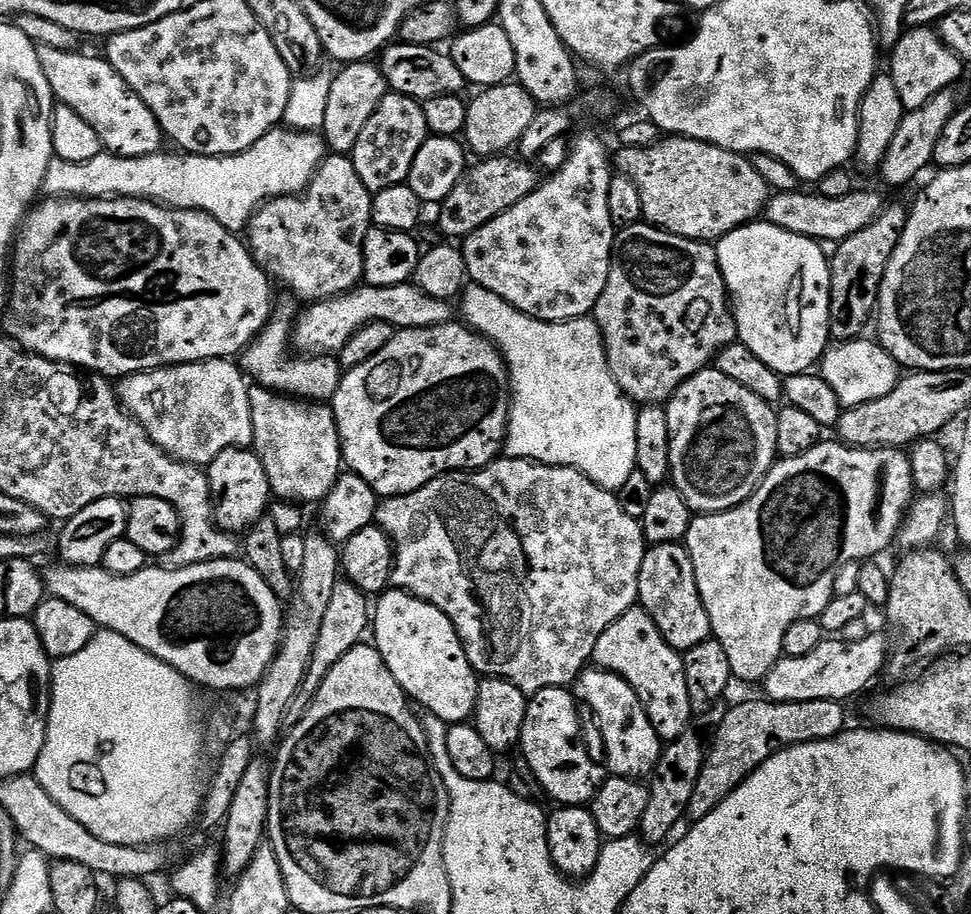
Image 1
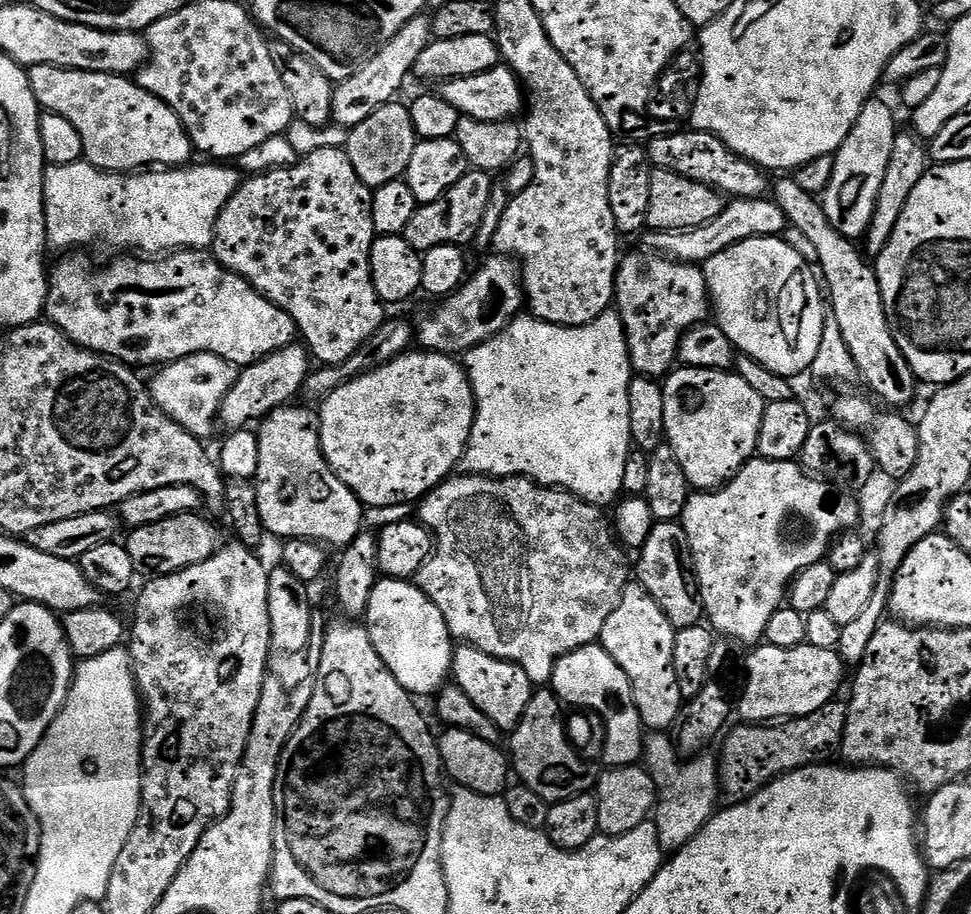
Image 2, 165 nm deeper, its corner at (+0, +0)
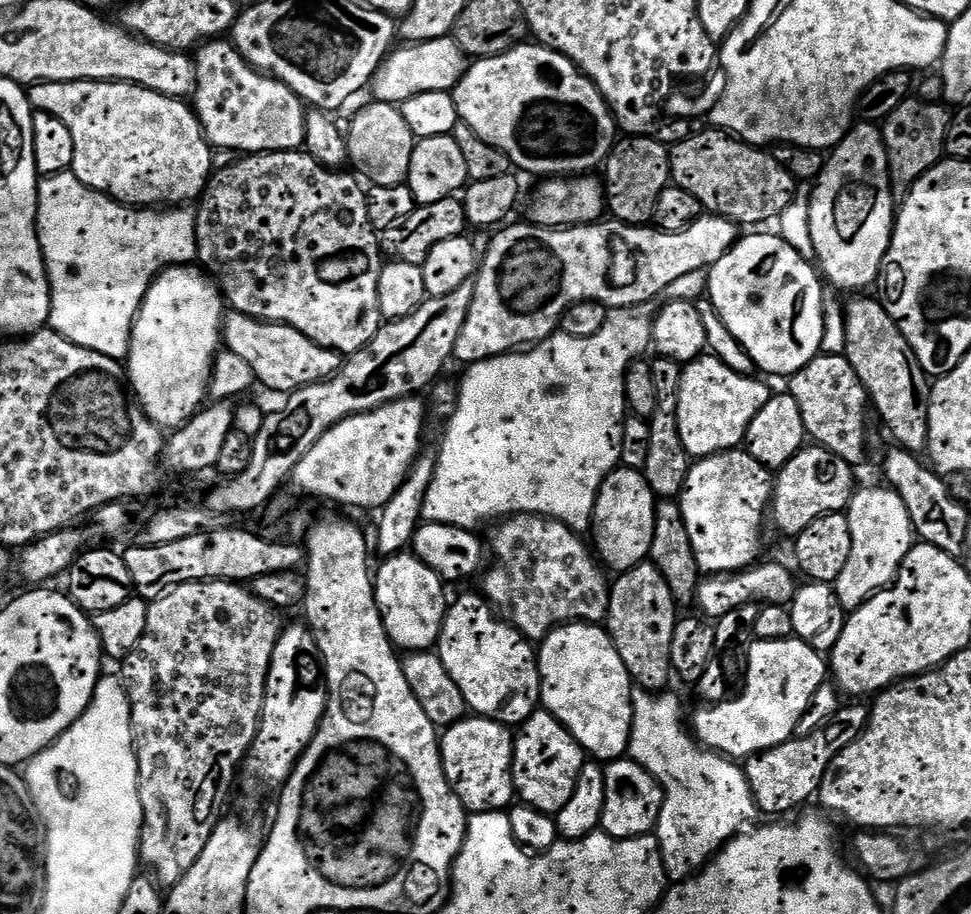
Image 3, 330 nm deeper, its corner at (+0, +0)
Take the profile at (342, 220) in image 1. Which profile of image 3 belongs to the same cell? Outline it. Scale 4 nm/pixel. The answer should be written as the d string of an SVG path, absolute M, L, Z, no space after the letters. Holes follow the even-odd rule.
M304 150L248 154L237 160L240 160L237 164L228 164L221 172L220 169L213 171L208 187L204 189L204 195L200 197L198 207L195 209L196 254L199 263L216 281L227 307L231 311L241 312L255 320L267 320L270 324L290 326L294 330L306 334L306 338L310 338L310 342L334 350L345 357L362 350L378 334L382 325L378 306L378 274L382 267L382 249L379 235L370 222L365 185L355 175L347 176L347 171L333 170L318 163Z

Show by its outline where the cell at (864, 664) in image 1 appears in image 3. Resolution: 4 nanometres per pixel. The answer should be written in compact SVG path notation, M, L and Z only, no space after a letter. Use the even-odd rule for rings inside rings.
M789 638L787 640L756 640L748 648L748 677L744 680L744 693L733 695L719 702L700 706L696 717L691 717L690 728L697 741L705 748L729 758L747 758L770 750L796 735L798 718L806 714L814 690L826 683L826 660L821 653L812 649L806 642Z

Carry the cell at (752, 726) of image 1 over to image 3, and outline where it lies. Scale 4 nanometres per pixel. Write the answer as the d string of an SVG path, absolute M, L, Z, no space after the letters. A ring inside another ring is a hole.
M852 702L852 705L841 706L824 727L814 730L814 734L793 736L765 752L747 757L742 767L754 794L754 802L761 813L769 812L769 817L780 818L783 812L795 813L799 804L815 797L820 790L820 783L830 766L830 762L839 752L846 750L864 732L868 724L870 708L864 702Z

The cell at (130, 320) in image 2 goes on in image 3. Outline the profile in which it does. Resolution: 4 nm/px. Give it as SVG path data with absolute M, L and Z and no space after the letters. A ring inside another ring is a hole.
M229 311L222 325L222 344L252 367L253 377L272 392L289 394L335 375L342 365L341 353L318 346L298 330L285 324L255 320L241 312Z

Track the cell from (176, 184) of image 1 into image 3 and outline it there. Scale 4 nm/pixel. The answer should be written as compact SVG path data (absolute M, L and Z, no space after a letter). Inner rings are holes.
M70 170L45 176L37 183L36 229L48 271L48 285L52 288L48 315L51 331L121 362L127 361L132 327L148 287L165 268L188 266L197 259L196 213L191 207L168 206L157 210L152 206L120 204L86 186Z

